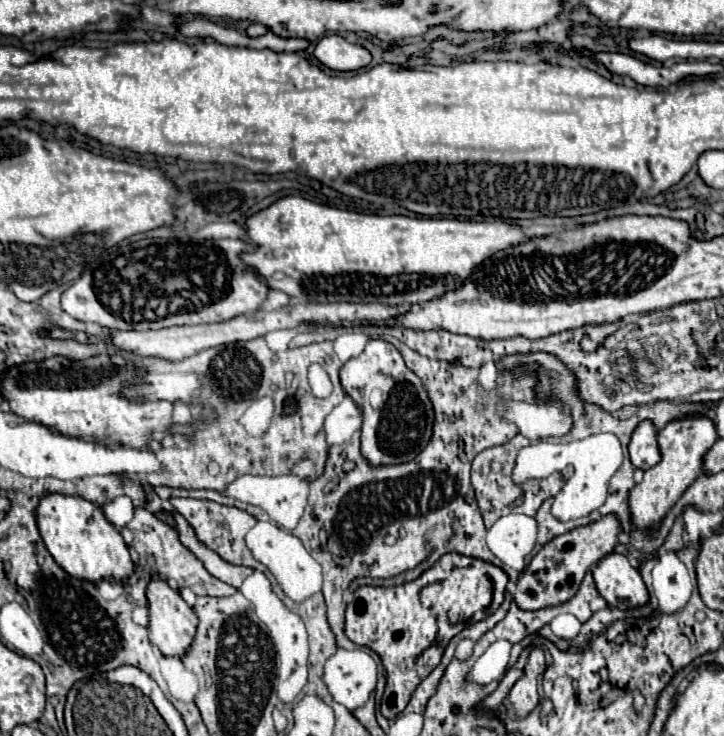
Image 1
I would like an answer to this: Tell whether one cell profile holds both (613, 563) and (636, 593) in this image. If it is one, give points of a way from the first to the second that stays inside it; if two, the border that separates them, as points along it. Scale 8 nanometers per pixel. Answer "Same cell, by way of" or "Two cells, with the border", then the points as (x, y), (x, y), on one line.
Same cell, by way of (633, 587)

